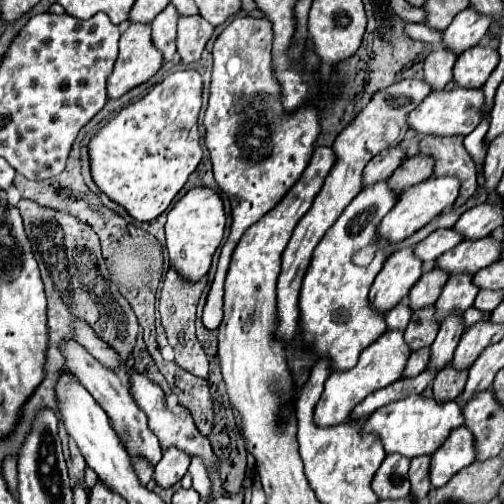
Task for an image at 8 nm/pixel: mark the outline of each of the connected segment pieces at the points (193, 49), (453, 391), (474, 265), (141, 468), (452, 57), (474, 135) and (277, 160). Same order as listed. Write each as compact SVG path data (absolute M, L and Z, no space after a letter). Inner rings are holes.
M180 17L178 21L178 53L182 63L194 63L200 59L214 27L198 17Z
M444 367L432 383L436 401L454 401L454 399L458 399L464 391L466 379L468 379L468 369L460 371L460 369L454 369L454 367Z
M488 235L482 239L464 239L454 249L444 253L436 267L448 273L476 273L490 263L498 261L502 253L502 239L498 235Z
M132 459L132 465L134 465L140 481L146 485L146 483L152 479L152 471L154 471L154 469L150 469L150 465L146 465L146 461L134 461L134 459Z
M436 47L424 61L424 79L432 89L444 89L452 81L452 67L456 63L456 53L446 47Z
M484 117L482 123L480 123L470 135L464 137L464 147L466 147L466 151L472 155L476 167L482 167L482 163L484 163L486 147L482 145L482 141L484 141L486 131L488 131L488 117Z
M236 17L216 39L212 55L214 71L204 115L206 147L210 151L214 179L232 205L232 227L220 251L218 271L202 313L206 329L218 329L222 323L224 277L234 247L244 231L272 211L300 179L320 133L318 109L314 105L306 105L292 115L284 115L282 111L280 85L272 77L272 25L268 19ZM232 61L240 63L232 65Z

